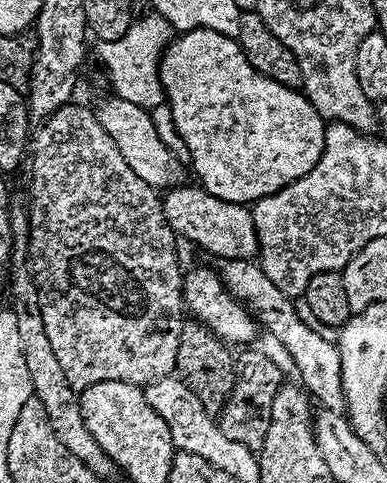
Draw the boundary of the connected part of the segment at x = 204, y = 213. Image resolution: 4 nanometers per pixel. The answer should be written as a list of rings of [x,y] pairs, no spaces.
[[[179,186],[161,197],[162,212],[170,229],[179,237],[187,236],[200,247],[222,260],[250,260],[255,255],[252,242],[258,242],[254,218],[249,207],[216,198],[201,186]]]

